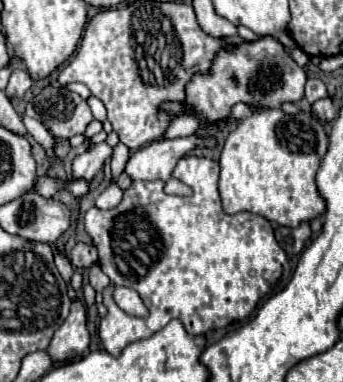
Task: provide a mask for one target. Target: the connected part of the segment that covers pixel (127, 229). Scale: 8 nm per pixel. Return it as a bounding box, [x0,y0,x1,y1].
[84,157,288,357]

